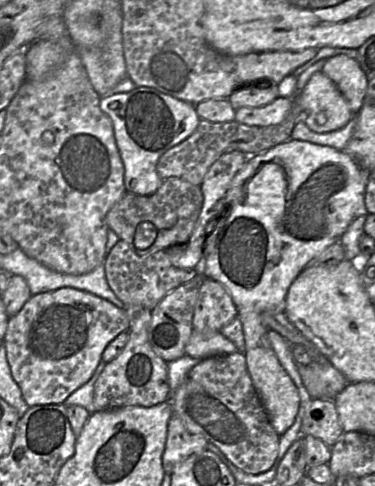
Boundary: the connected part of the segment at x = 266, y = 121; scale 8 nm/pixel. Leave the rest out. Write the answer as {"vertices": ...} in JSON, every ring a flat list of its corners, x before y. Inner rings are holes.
{"vertices":[[278,96,262,107,241,107,235,110,234,120,249,126,272,126,283,122,293,107,291,98]]}

